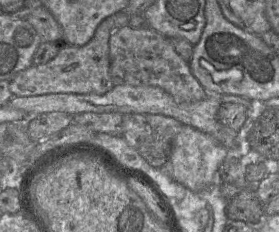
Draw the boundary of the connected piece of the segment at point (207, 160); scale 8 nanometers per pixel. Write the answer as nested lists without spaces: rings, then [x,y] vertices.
[[[183,125],[172,142],[165,172],[177,183],[198,192],[218,183],[218,169],[227,156],[227,149],[217,140],[191,126]]]

